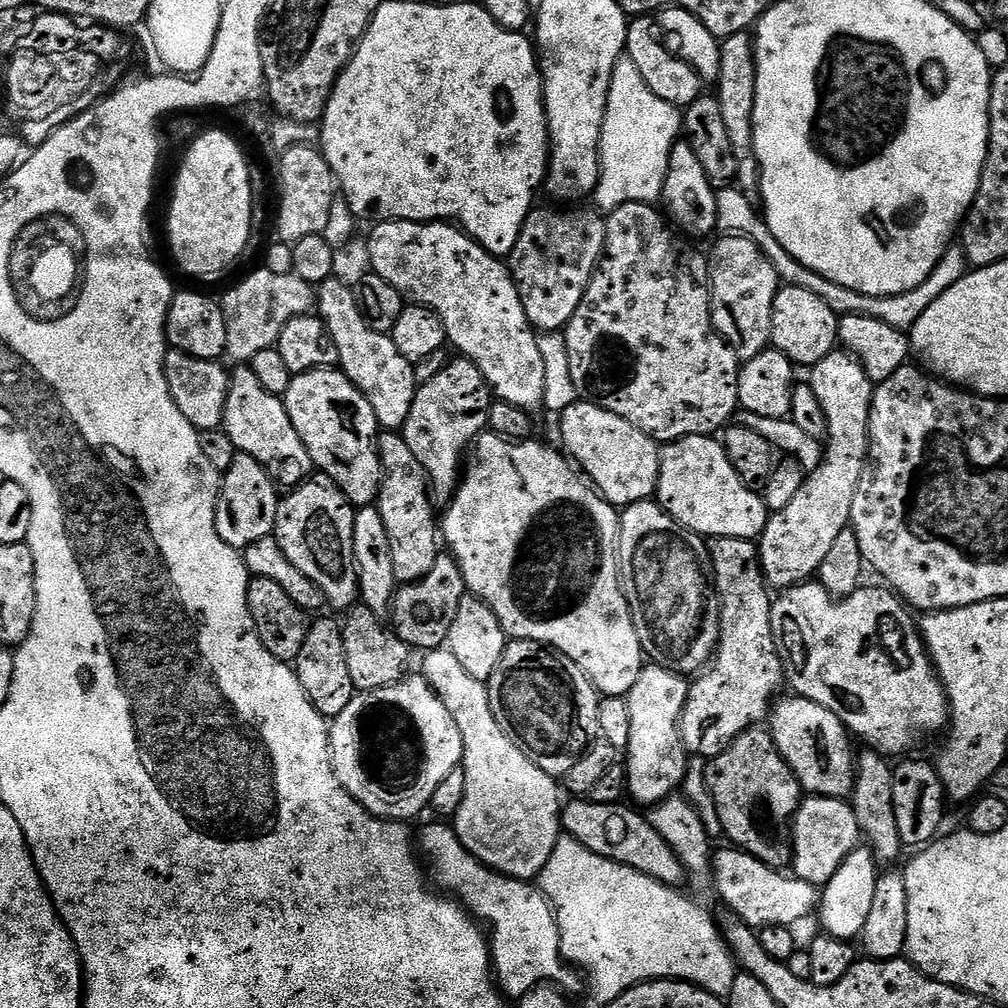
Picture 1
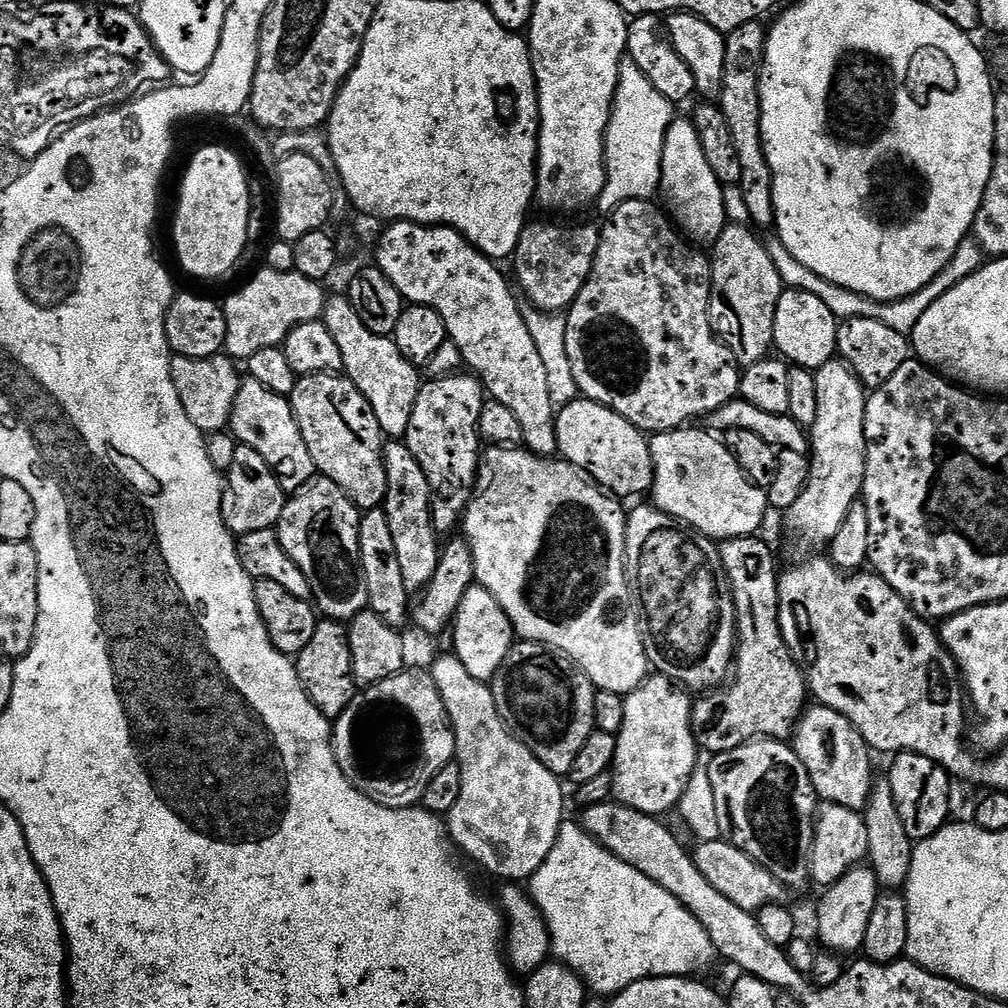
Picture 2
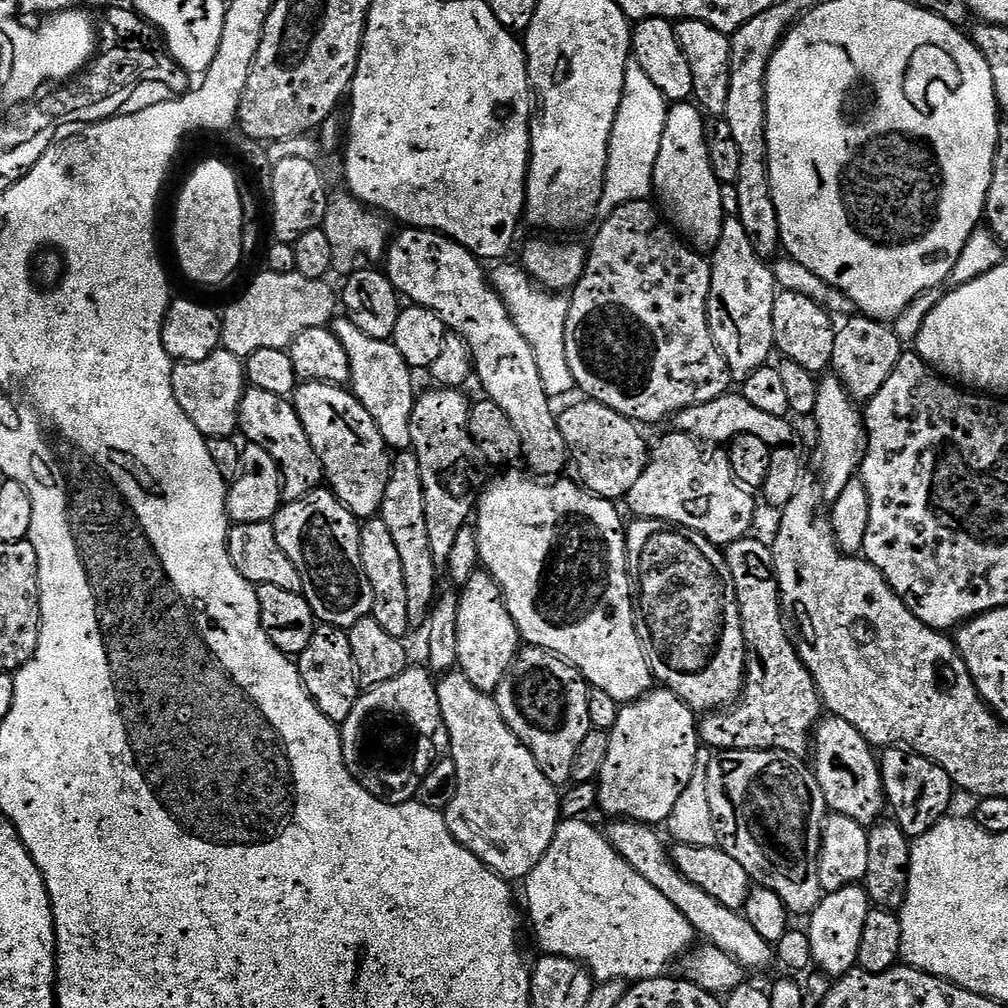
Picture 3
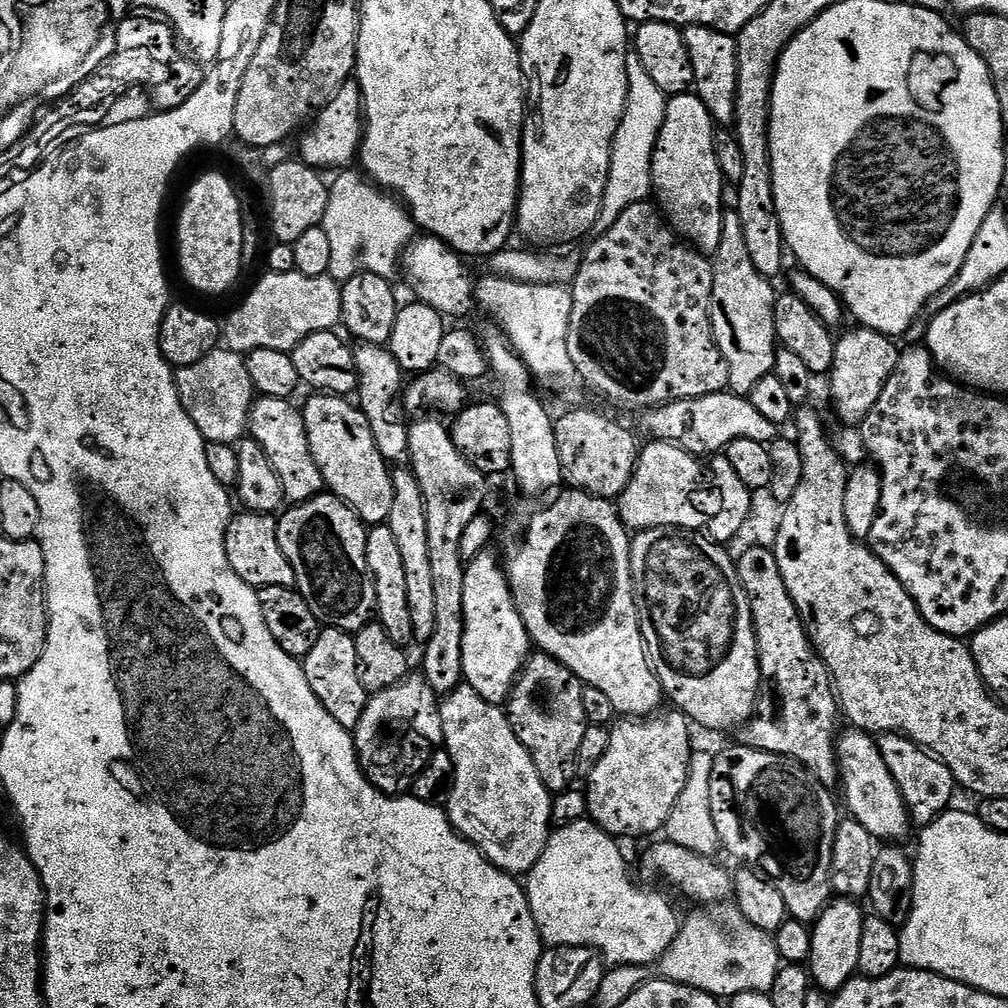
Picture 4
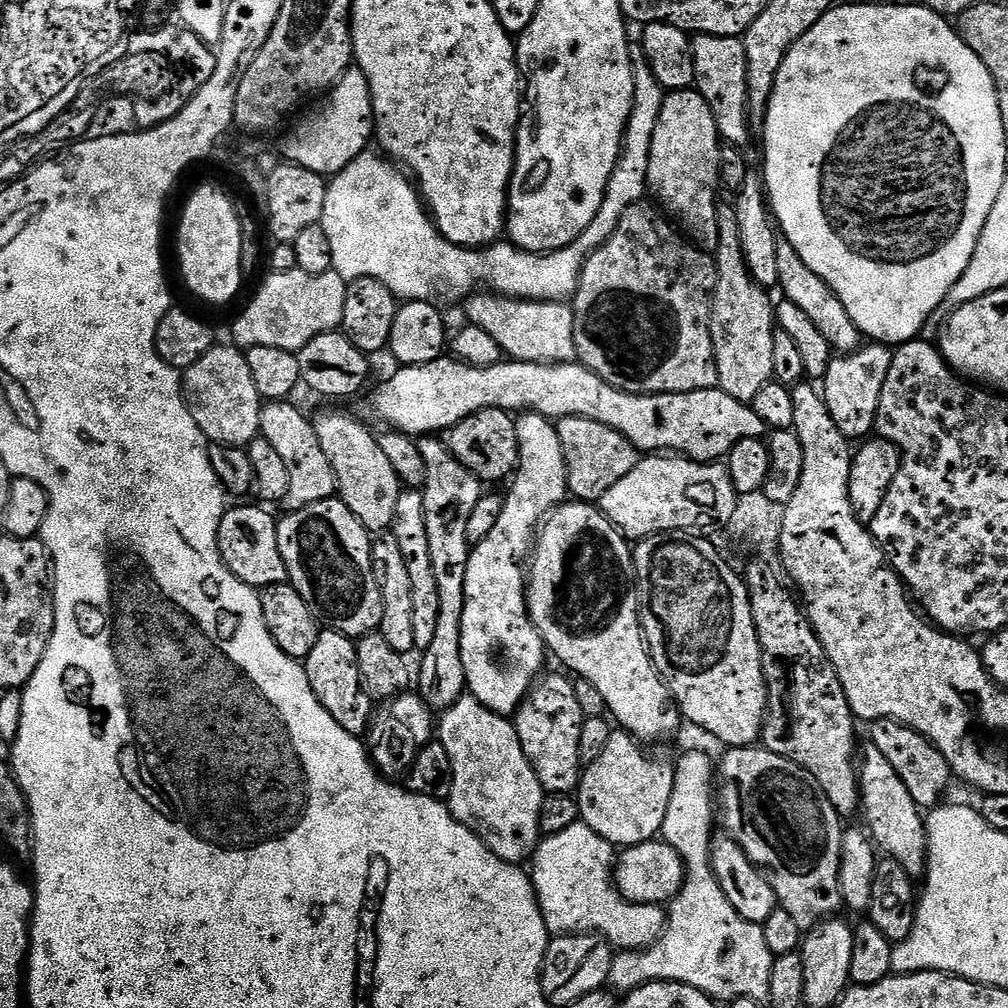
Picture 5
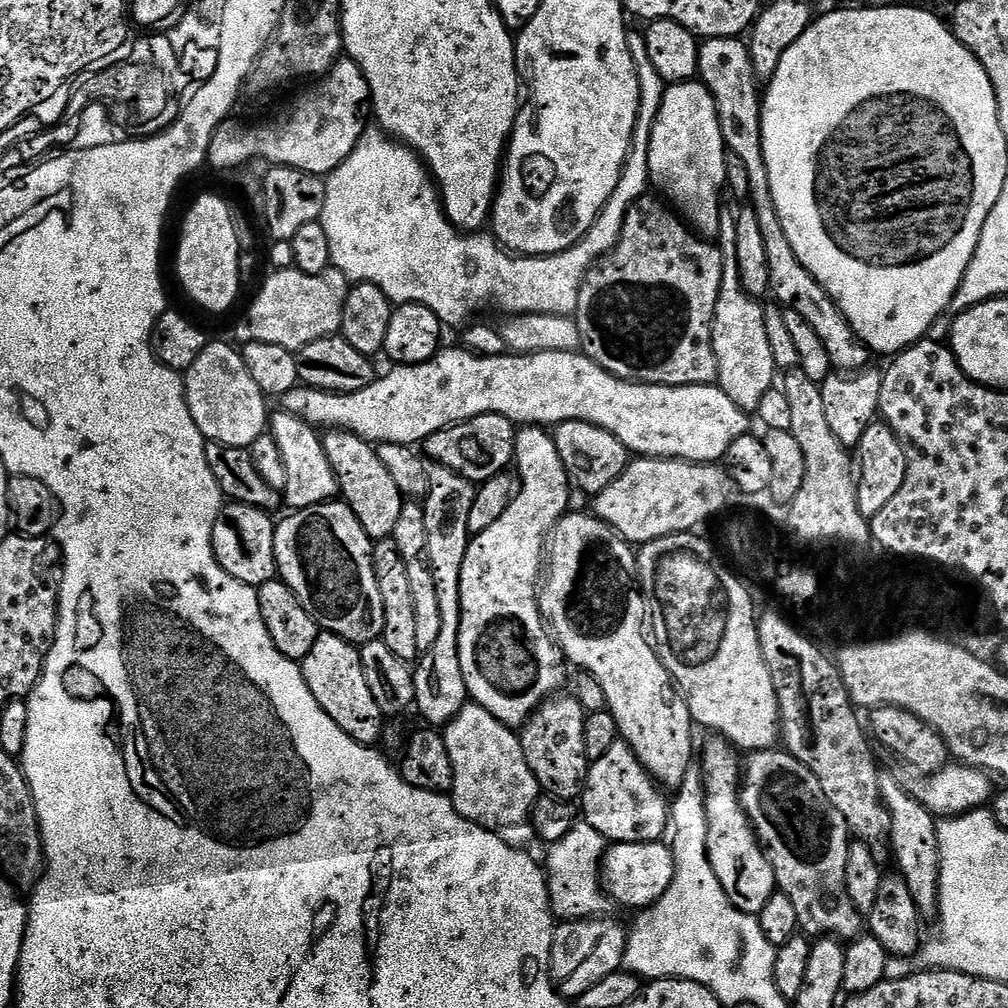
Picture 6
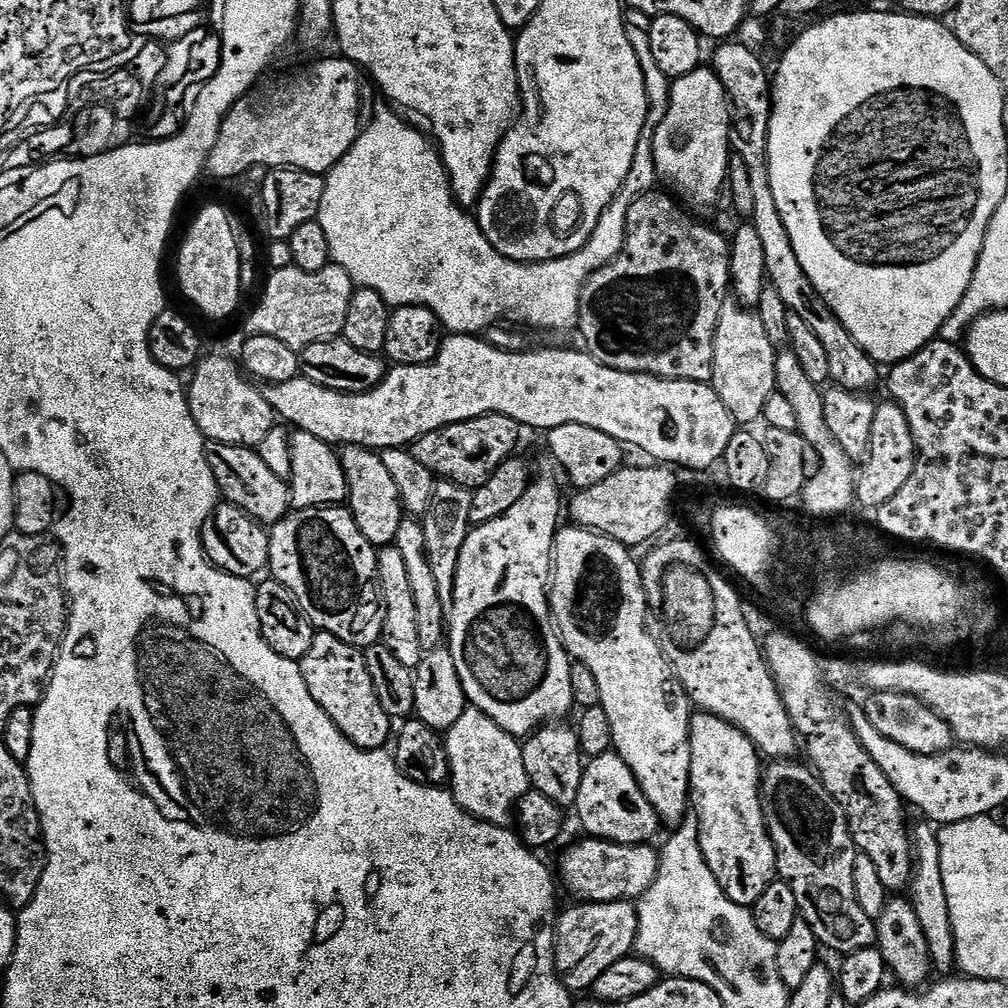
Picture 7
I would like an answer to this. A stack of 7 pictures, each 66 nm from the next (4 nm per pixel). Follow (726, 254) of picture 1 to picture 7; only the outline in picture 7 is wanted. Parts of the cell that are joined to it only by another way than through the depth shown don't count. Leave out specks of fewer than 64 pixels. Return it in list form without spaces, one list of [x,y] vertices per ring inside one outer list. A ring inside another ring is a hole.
[[[735,302],[724,303],[716,323],[710,383],[737,425],[752,426],[755,420],[763,417],[766,398],[776,391],[774,366],[777,351],[770,338],[766,338],[762,318],[758,318],[755,311],[742,308]]]

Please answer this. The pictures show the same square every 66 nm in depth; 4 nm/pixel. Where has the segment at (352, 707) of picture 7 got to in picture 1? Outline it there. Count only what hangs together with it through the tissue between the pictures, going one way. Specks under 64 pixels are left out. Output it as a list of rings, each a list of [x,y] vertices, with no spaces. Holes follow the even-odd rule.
[[[323,616],[316,618],[321,620],[313,619],[309,623],[306,642],[302,642],[302,650],[298,650],[298,658],[294,661],[294,671],[313,706],[326,718],[335,718],[342,714],[342,710],[346,710],[346,706],[350,706],[357,691],[350,678],[350,669],[346,666],[346,646],[341,621]]]

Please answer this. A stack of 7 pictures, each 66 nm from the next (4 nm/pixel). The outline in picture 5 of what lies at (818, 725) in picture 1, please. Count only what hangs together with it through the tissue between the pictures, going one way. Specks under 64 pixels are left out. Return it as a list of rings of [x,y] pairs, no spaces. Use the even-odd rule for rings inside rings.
[[[871,742],[863,745],[862,755],[858,760],[860,778],[860,806],[862,817],[868,825],[866,831],[872,837],[872,843],[887,859],[898,862],[902,870],[913,878],[923,877],[928,867],[928,835],[926,834],[925,813],[910,798],[910,790],[902,786],[902,778],[882,758],[882,750],[878,750]]]

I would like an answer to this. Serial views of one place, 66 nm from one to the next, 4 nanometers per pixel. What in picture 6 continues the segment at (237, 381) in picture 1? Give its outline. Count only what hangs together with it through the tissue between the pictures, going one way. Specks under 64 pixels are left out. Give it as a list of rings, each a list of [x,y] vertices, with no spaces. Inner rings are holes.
[[[283,410],[271,413],[270,431],[274,442],[278,442],[282,462],[286,462],[286,486],[282,490],[283,503],[285,505],[288,503],[287,507],[295,510],[335,501],[340,492],[340,483],[336,481],[336,475],[330,466],[330,458],[326,458],[321,433],[302,418]]]

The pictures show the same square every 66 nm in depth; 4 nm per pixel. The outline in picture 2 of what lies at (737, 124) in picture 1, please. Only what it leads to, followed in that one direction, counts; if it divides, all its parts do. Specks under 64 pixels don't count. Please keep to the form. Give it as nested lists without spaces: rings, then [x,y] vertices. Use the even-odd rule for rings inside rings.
[[[751,20],[726,36],[726,78],[722,82],[722,94],[718,107],[730,126],[734,147],[738,150],[738,162],[742,162],[742,178],[739,187],[746,202],[748,219],[757,229],[771,229],[776,223],[772,171],[764,153],[762,142],[762,106],[760,105],[760,70],[764,67],[764,47],[768,41],[768,28],[760,20]]]

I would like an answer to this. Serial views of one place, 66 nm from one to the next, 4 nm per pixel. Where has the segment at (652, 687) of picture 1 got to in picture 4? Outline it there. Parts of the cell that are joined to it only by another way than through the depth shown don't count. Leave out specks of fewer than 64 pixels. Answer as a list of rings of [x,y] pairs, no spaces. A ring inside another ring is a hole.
[[[679,710],[667,711],[661,711],[651,718],[617,719],[608,733],[606,754],[602,754],[600,761],[587,773],[588,816],[593,824],[613,838],[648,836],[659,828],[661,831],[668,823],[670,810],[674,810],[674,802],[678,802],[678,794],[682,794],[694,751],[692,740],[688,737],[690,721]]]

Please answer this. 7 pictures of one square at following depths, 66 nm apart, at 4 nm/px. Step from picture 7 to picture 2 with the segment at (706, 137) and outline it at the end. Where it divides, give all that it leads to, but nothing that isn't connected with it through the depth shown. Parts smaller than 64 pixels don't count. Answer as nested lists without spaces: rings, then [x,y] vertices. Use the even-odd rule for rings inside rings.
[[[673,119],[666,132],[666,142],[662,150],[662,174],[660,175],[659,199],[677,229],[693,245],[711,246],[718,242],[725,227],[730,224],[724,205],[725,185],[714,178],[714,170],[706,162],[706,152],[698,139],[698,130],[691,119]]]

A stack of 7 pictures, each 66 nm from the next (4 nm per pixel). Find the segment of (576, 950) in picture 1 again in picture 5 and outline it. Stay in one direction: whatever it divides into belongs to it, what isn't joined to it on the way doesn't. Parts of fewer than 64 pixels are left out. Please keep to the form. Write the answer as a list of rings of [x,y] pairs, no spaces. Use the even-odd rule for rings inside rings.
[[[583,822],[566,826],[562,834],[544,836],[536,845],[530,861],[530,875],[538,898],[538,906],[542,910],[542,918],[549,933],[595,932],[597,936],[604,937],[613,949],[639,950],[651,946],[664,930],[666,912],[661,905],[635,904],[622,898],[614,883],[614,845],[606,842],[606,838],[594,834],[594,830],[590,830],[590,826],[586,826]]]

